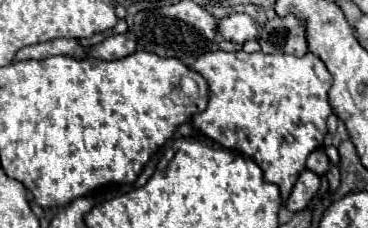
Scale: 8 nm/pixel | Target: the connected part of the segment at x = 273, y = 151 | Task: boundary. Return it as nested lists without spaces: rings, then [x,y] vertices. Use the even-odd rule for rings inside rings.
[[[215,50],[203,54],[189,66],[193,72],[201,74],[209,84],[209,100],[203,112],[197,112],[191,118],[191,124],[203,136],[219,142],[221,146],[241,150],[255,162],[265,174],[267,182],[273,182],[281,190],[281,202],[289,198],[293,184],[299,178],[299,172],[305,168],[307,156],[323,146],[323,138],[327,134],[327,116],[333,112],[327,100],[327,90],[331,86],[331,74],[325,68],[323,60],[313,52],[305,56],[291,54],[247,54],[247,52],[223,52]]]

